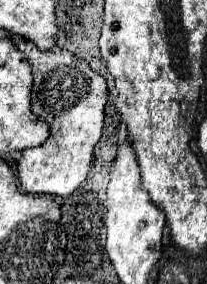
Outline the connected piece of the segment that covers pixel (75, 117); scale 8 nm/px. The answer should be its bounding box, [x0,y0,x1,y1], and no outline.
[17,47,107,197]

